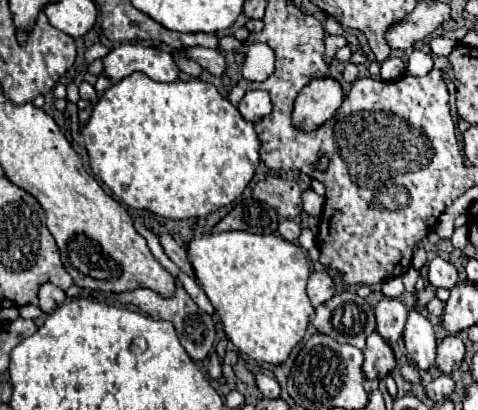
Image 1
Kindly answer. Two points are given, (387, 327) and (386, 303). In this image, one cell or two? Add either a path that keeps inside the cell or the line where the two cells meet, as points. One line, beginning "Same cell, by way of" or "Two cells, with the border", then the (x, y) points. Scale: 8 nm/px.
Same cell, by way of (388, 315)

